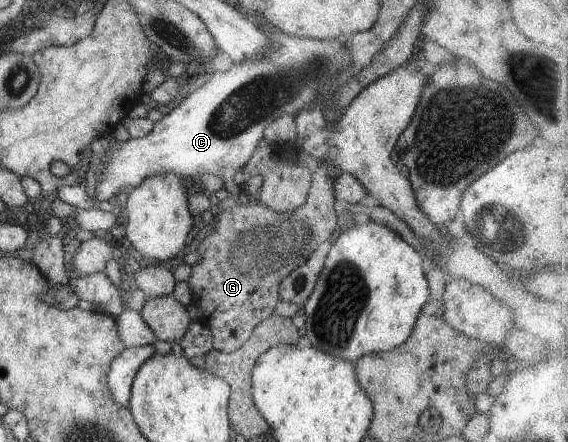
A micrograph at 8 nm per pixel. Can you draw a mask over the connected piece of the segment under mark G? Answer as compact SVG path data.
M319 163L317 170L311 173L311 183L304 204L289 214L273 212L264 205L240 205L228 208L216 216L210 234L197 246L200 262L191 266L188 286L192 291L193 304L202 314L201 320L210 329L212 346L218 352L235 351L251 335L252 329L265 318L273 314L272 309L279 301L280 281L298 265L304 264L306 257L321 242L333 237L337 226L333 197L333 181L328 178L328 169L334 169L325 163Z

